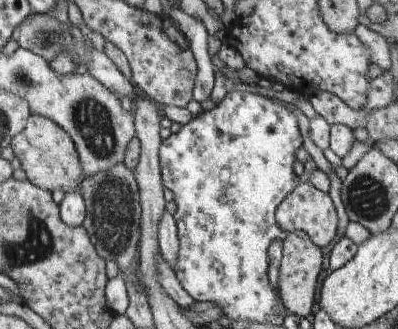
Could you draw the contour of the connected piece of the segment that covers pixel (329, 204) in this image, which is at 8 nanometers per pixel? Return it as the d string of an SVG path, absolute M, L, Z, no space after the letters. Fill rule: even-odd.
M300 183L296 190L292 191L276 209L276 222L286 233L302 231L308 234L310 240L324 248L336 238L338 229L338 216L336 208L329 193L320 192L310 183Z

